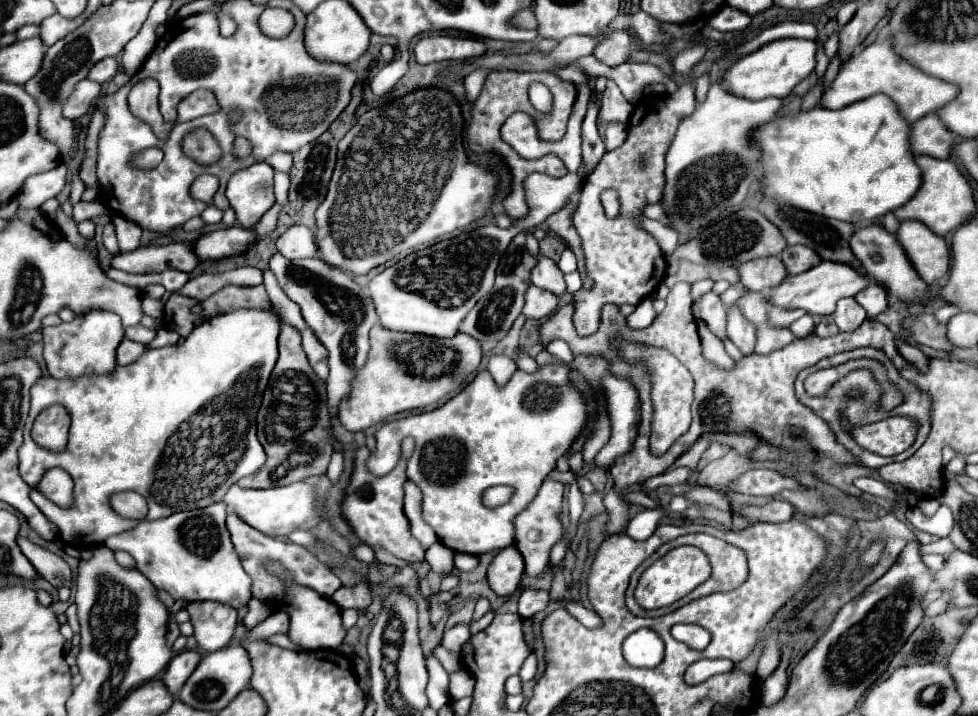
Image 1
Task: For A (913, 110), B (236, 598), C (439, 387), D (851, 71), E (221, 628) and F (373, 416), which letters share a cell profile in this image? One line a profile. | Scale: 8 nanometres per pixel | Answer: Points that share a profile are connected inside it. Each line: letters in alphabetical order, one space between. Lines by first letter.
A D
B
C F
E

